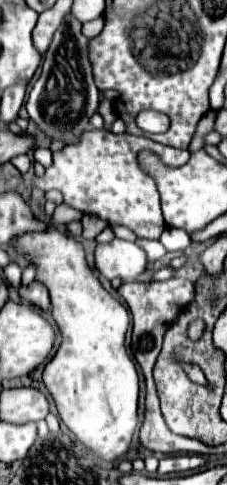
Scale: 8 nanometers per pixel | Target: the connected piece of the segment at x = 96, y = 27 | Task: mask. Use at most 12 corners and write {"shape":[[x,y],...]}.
{"shape":[[104,18],[90,20],[82,34],[96,38],[104,28]]}

